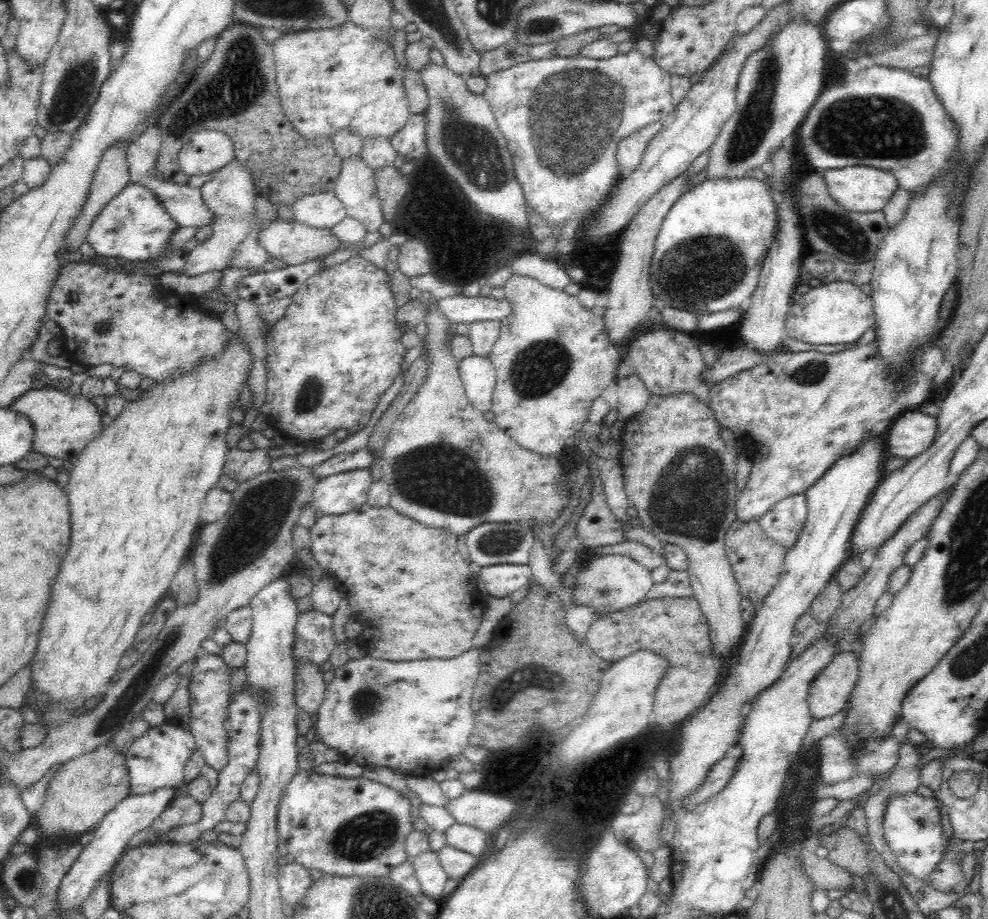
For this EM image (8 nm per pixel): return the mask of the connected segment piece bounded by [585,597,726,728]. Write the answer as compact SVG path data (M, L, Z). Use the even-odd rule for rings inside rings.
M695 597L656 598L610 612L592 624L585 642L596 655L610 663L640 649L668 657L670 666L656 692L652 715L652 722L661 728L677 728L684 719L708 703L726 665L711 651L708 625Z

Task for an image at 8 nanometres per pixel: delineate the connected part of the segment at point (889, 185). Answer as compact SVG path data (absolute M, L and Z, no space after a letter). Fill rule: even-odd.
M850 165L844 168L821 171L832 199L850 212L881 212L890 203L892 194L899 188L897 178L888 171L873 166Z

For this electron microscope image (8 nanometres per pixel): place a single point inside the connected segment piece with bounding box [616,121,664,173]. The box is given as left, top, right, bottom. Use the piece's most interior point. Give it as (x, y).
(630, 150)

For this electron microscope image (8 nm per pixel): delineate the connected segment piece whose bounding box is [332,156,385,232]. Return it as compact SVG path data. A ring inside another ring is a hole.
M356 156L342 163L332 190L346 208L347 216L362 221L368 232L378 232L385 222L374 174L361 157Z

